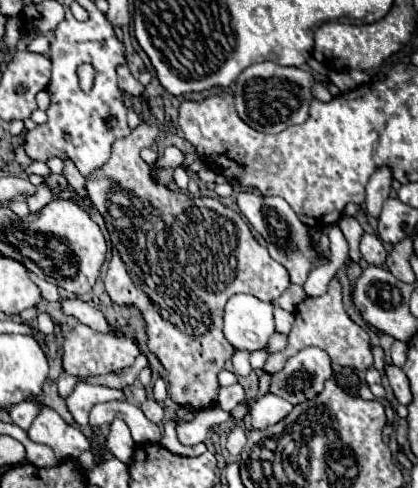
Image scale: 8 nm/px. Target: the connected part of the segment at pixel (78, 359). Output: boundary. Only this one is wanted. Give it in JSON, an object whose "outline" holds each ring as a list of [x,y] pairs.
{"outline":[[[79,323],[77,327],[73,327],[67,335],[65,335],[65,343],[63,343],[63,369],[61,369],[61,375],[59,375],[59,395],[65,399],[67,395],[71,395],[71,391],[75,389],[75,385],[79,383],[79,379],[83,377],[99,377],[99,375],[107,375],[107,373],[113,373],[113,371],[119,371],[119,369],[125,369],[125,367],[131,367],[133,361],[137,359],[137,355],[141,353],[139,351],[139,345],[133,337],[129,335],[117,335],[117,329],[121,327],[115,327],[111,325],[113,331],[109,333],[101,333],[101,331],[93,331],[91,327]]]}

